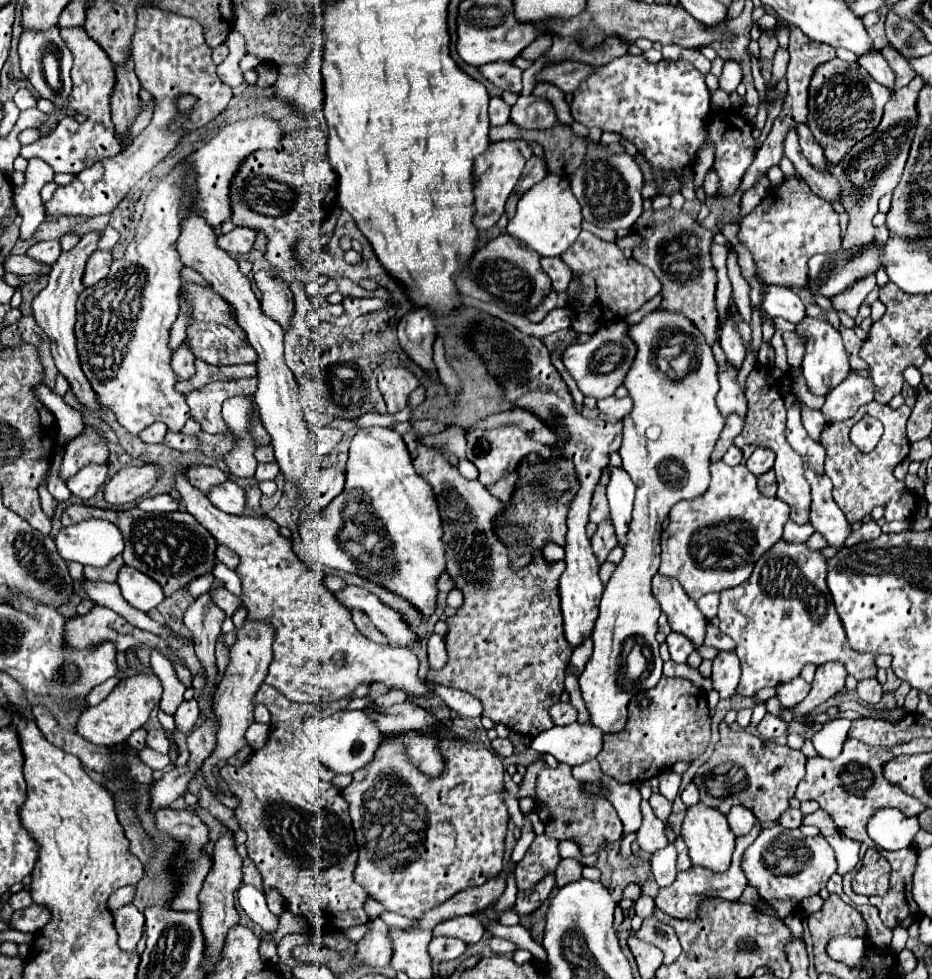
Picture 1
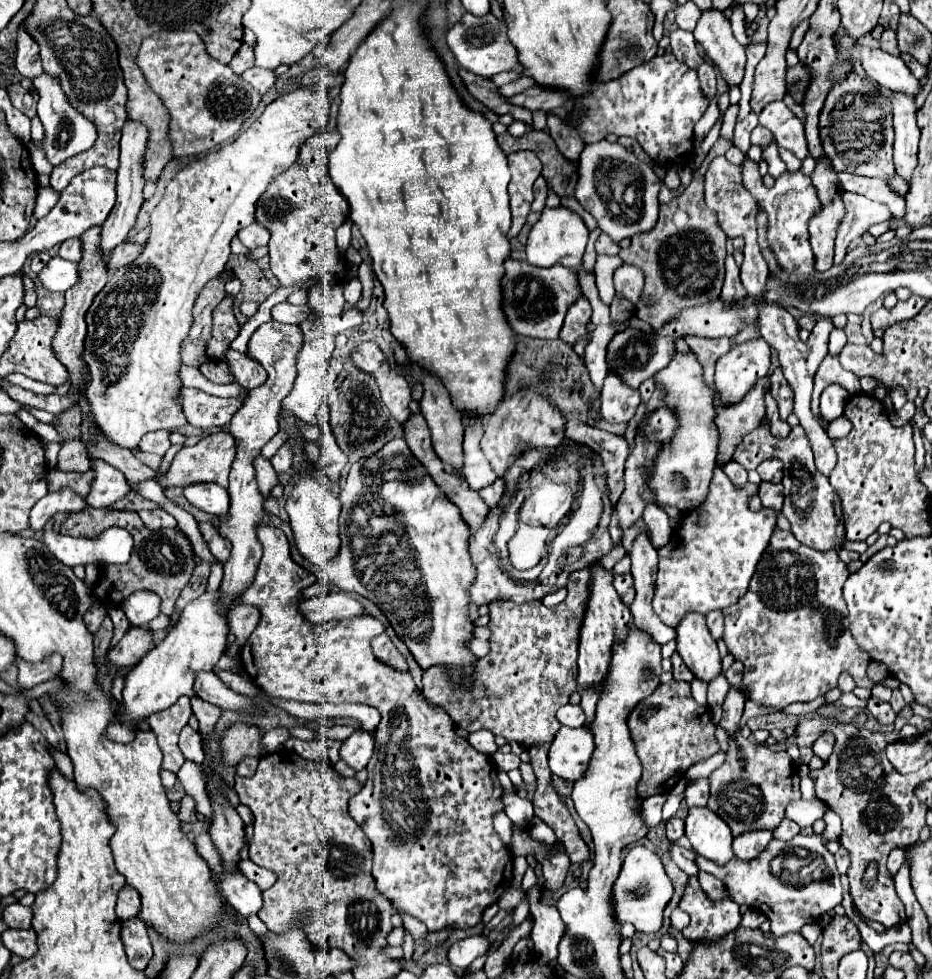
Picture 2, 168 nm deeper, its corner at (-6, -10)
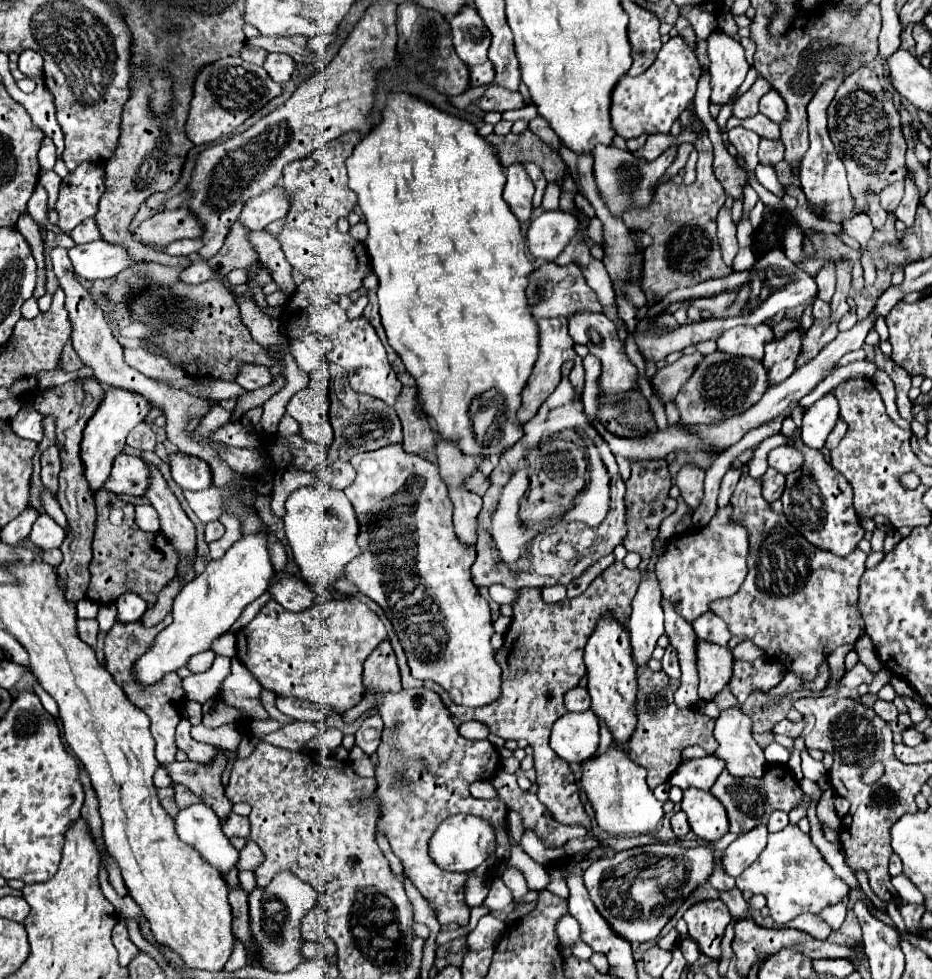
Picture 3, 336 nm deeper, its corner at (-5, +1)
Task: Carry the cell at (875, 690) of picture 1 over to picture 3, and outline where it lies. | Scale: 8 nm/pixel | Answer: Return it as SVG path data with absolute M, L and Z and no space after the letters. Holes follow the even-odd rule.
M876 700L876 704L874 704L874 712L876 712L882 720L886 720L886 722L896 720L896 716L898 716L896 706L894 706L892 702L884 702L884 700Z

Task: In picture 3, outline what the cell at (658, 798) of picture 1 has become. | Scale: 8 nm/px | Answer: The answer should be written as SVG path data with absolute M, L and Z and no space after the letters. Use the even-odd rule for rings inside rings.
M678 810L678 812L674 812L674 816L672 816L672 830L674 830L674 834L676 834L676 838L684 838L688 832L690 832L690 824L688 824L688 820L686 820L686 814L682 812L682 810Z

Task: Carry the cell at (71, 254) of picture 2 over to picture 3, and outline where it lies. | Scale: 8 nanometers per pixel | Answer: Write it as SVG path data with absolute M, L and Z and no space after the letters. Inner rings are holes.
M90 218L90 220L84 220L82 224L78 224L78 226L70 232L70 236L74 238L76 244L86 244L86 242L98 240L98 238L100 238L100 230L98 230L98 226L96 226L96 220Z

